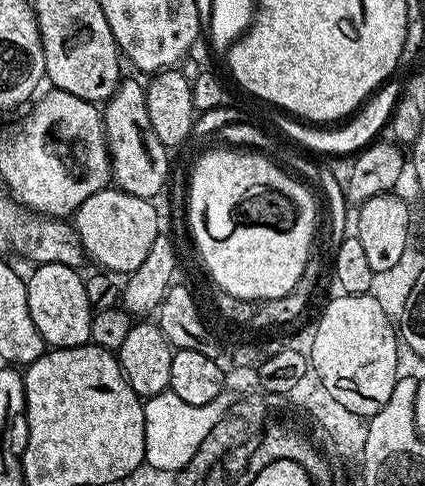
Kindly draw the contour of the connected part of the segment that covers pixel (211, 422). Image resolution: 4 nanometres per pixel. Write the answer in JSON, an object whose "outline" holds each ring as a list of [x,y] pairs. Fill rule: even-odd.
{"outline":[[[165,390],[156,396],[145,399],[142,403],[144,412],[144,452],[145,465],[161,470],[182,470],[192,456],[196,456],[196,448],[204,444],[208,432],[220,424],[220,420],[228,412],[232,401],[229,393],[223,392],[208,404],[188,404],[188,400],[180,400],[173,390]]]}

